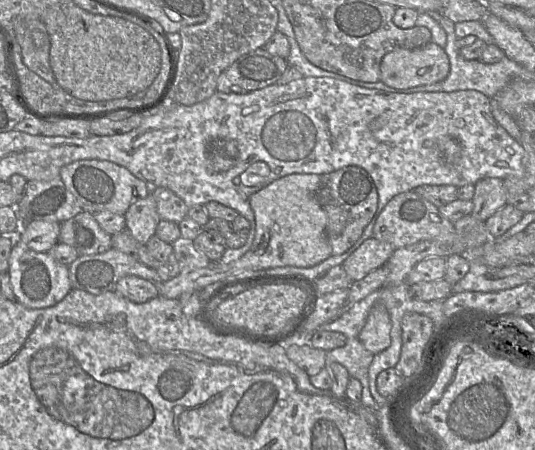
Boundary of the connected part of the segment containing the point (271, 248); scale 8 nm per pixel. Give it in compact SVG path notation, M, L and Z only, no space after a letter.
M293 173L252 194L249 201L255 214L256 234L250 250L229 264L211 261L206 268L180 272L176 277L158 285L159 295L167 299L179 299L186 292L200 291L209 284L223 281L245 270L285 266L307 268L329 258L332 253L327 237L327 214L317 199L320 184L319 174Z

